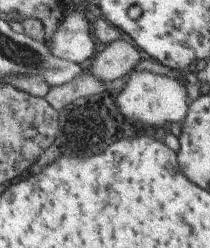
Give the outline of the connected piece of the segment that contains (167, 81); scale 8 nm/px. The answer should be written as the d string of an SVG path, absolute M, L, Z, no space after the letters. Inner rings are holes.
M147 71L133 72L129 74L129 78L125 80L118 92L119 94L115 96L115 106L127 120L133 120L133 123L139 124L141 131L152 132L156 127L164 126L164 124L181 125L187 114L185 88L173 80L169 74L158 76Z

